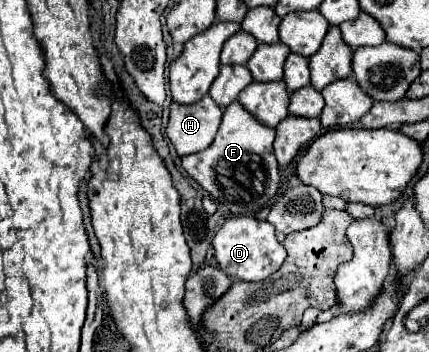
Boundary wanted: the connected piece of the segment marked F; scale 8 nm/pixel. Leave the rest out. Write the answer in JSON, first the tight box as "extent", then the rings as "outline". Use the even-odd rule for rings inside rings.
{"extent":[183,101,279,215],"outline":[[[235,101],[225,107],[215,141],[195,155],[185,155],[183,169],[233,215],[255,215],[261,207],[271,203],[279,189],[279,165],[273,153],[273,141],[275,129],[263,127]]]}

